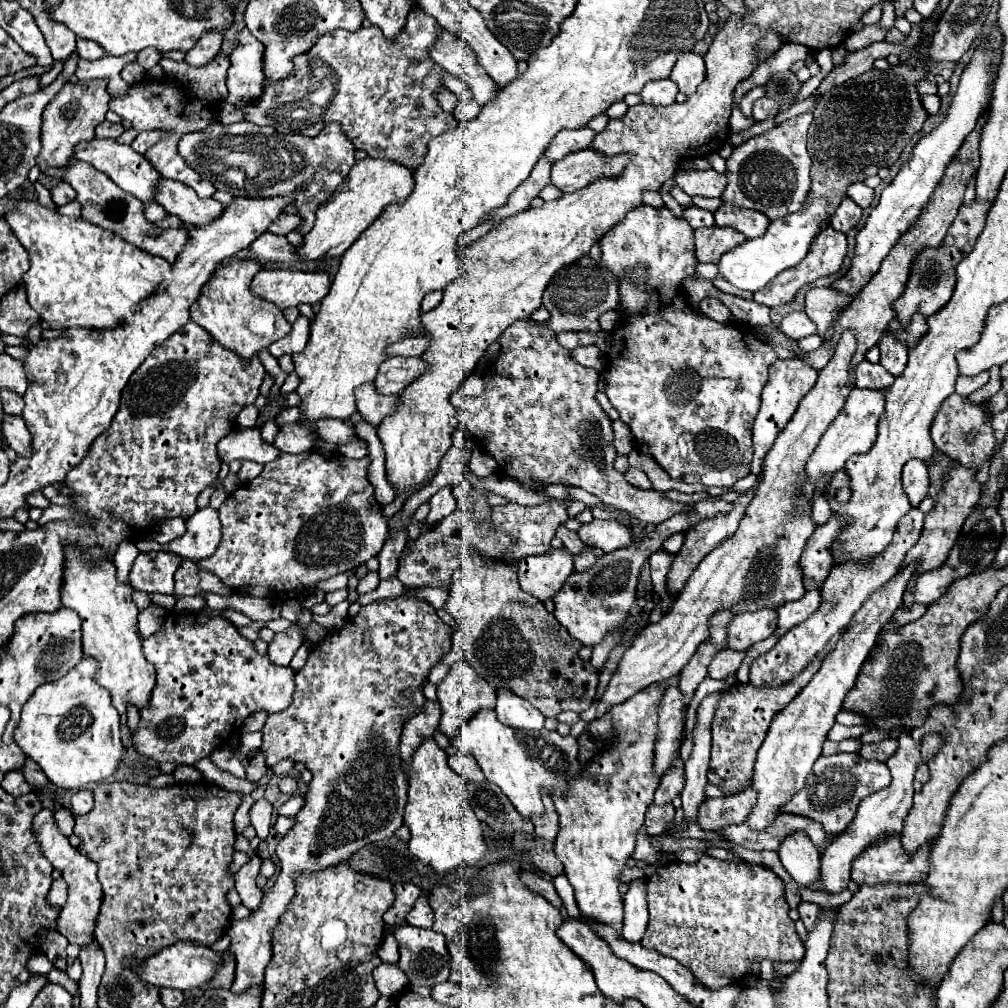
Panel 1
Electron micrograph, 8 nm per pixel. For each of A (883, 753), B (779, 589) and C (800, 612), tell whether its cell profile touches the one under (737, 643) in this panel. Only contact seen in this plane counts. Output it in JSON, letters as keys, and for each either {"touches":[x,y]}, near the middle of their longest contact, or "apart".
{"A":"apart","B":{"touches":[757,609]},"C":{"touches":[777,618]}}

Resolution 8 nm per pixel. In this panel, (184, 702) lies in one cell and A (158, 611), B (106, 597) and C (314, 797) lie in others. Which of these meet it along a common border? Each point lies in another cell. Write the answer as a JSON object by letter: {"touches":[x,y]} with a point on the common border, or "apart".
{"A":{"touches":[159,628]},"B":{"touches":[155,674]},"C":{"touches":[291,697]}}

